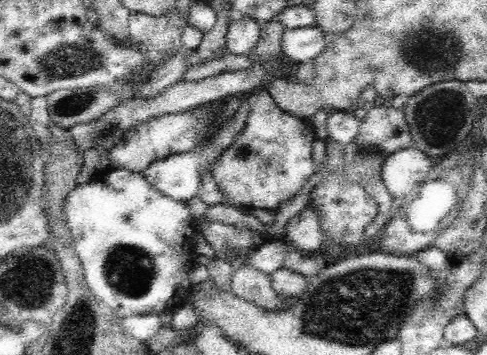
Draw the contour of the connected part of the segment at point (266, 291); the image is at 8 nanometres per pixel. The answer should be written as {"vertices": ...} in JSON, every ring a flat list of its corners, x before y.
{"vertices":[[246,261,234,272,231,277,230,289,234,292,234,295,245,299,246,301,252,302,268,311,279,312,280,310,286,308,286,305,290,305,290,303,286,303,284,299,280,299,280,297,283,296,277,294,276,290,272,287,272,280,270,280,270,276,254,268,254,266,248,264]]}

